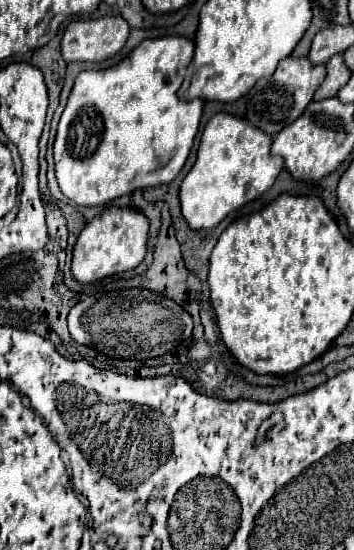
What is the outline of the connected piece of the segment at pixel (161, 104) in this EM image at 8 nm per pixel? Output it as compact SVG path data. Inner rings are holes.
M187 37L145 39L123 61L107 69L81 71L75 79L55 137L55 173L67 199L77 205L103 205L135 189L163 185L183 169L197 135L203 105L189 105L177 97L195 43Z

